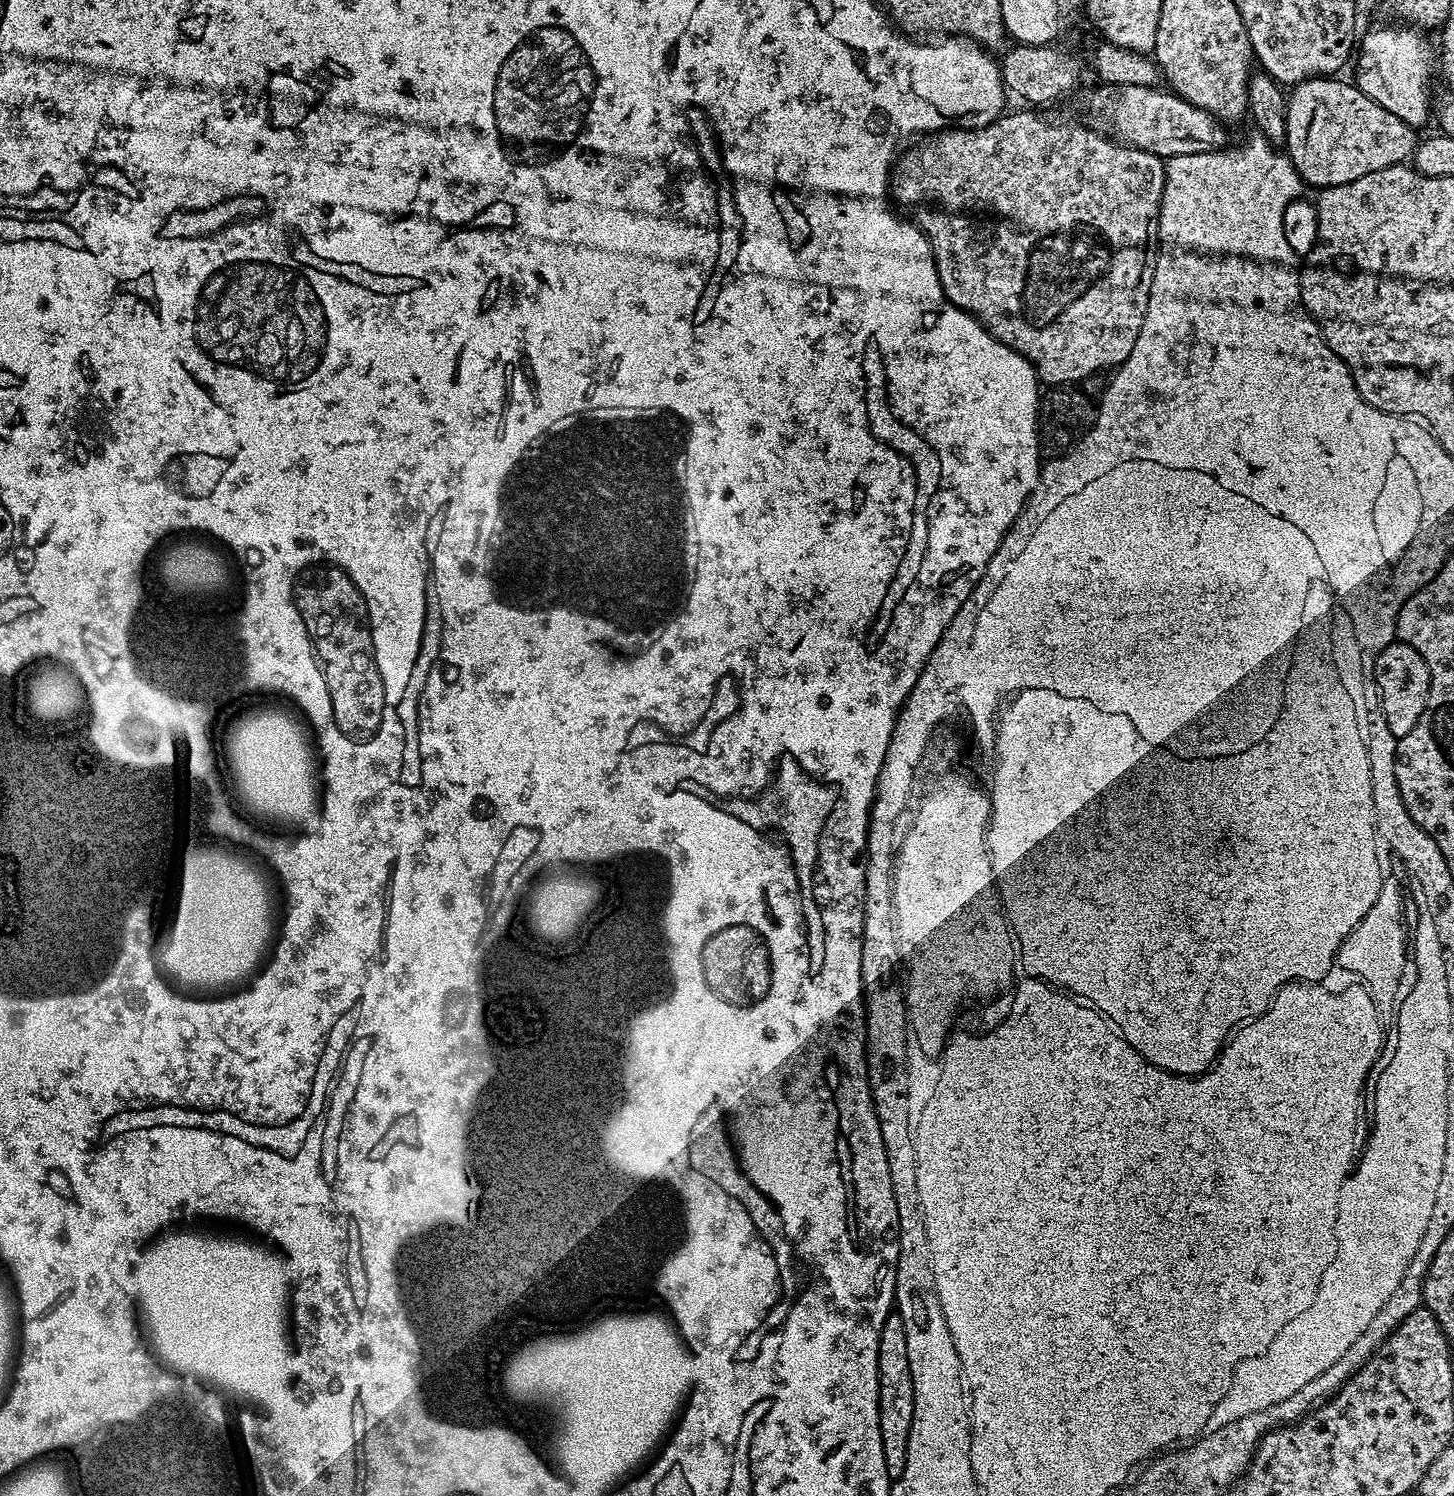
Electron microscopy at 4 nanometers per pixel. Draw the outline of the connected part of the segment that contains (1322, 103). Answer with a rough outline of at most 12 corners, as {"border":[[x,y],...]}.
{"border":[[1341,78],[1287,93],[1286,154],[1309,189],[1375,177],[1417,129]]}

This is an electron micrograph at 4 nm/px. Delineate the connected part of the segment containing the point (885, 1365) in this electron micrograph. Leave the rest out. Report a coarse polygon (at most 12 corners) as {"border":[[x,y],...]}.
{"border":[[904,1319],[878,1342],[878,1426],[888,1479],[906,1470],[914,1378]]}

